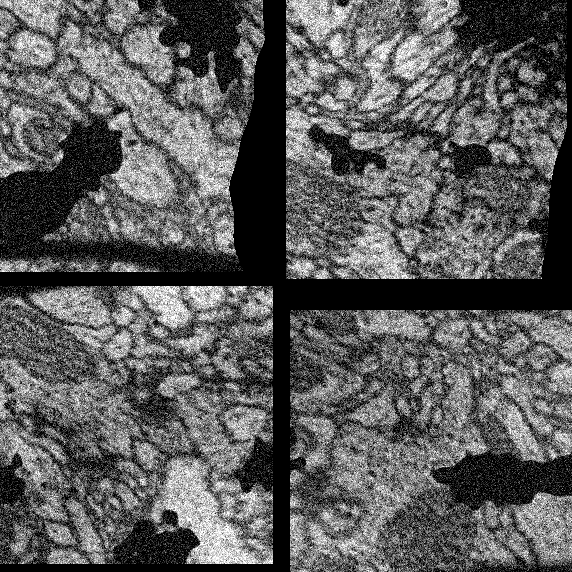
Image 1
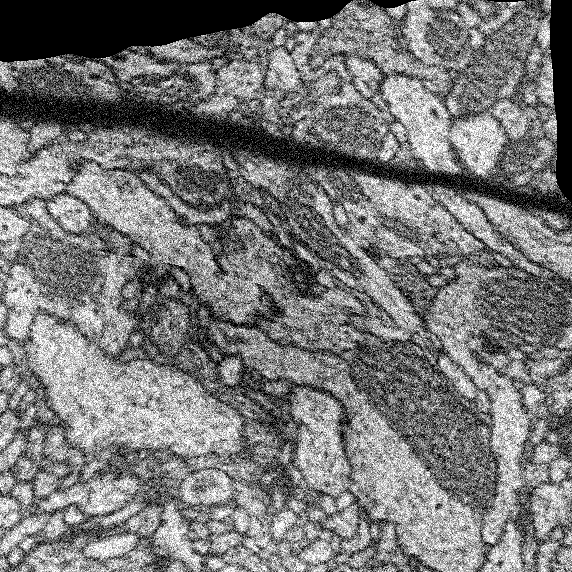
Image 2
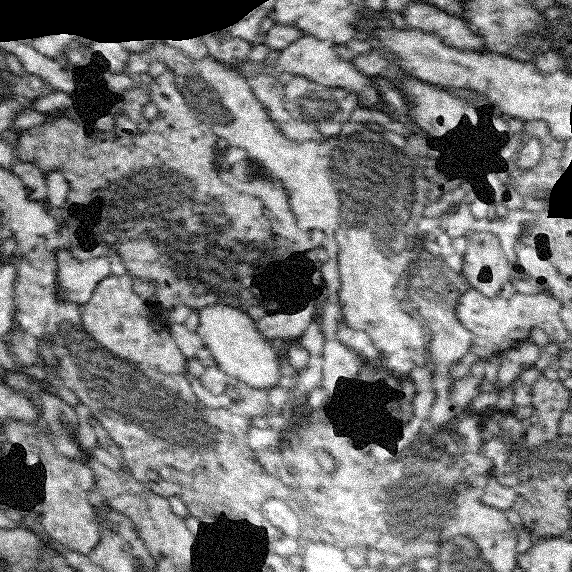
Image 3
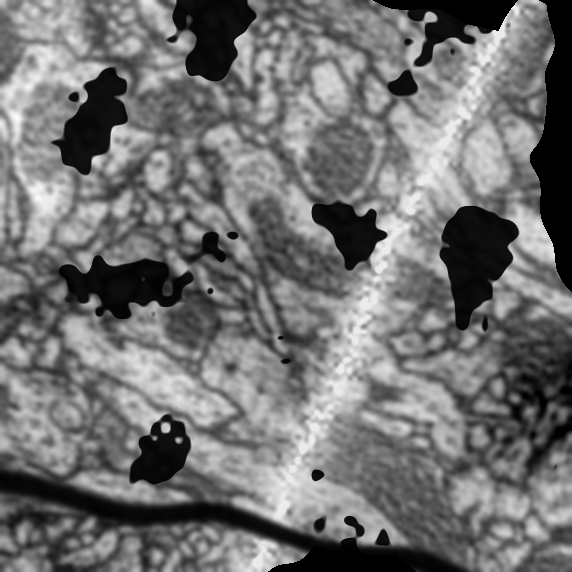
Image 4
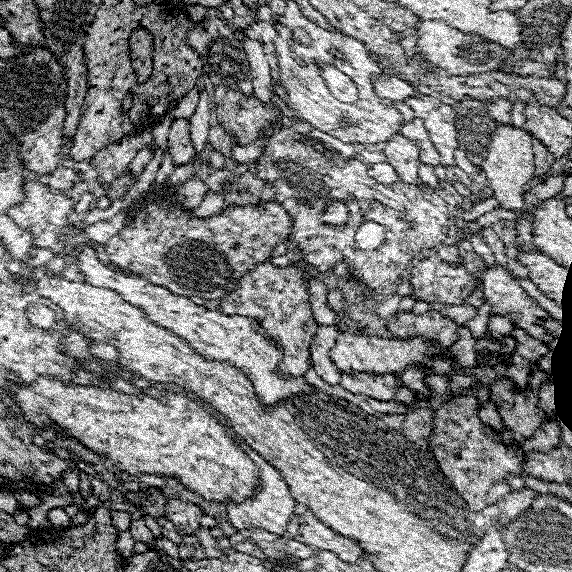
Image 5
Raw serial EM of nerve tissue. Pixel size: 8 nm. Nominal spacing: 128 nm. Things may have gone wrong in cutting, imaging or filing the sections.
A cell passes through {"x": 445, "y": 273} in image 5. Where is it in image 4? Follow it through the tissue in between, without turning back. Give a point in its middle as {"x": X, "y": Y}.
{"x": 435, "y": 320}

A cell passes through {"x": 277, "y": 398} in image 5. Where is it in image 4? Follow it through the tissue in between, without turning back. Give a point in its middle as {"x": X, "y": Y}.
{"x": 154, "y": 373}

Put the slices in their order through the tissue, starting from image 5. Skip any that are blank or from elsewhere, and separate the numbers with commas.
5, 4, 2, 3, 1

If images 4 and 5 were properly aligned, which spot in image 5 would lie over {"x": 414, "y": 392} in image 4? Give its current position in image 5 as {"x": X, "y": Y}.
{"x": 391, "y": 354}

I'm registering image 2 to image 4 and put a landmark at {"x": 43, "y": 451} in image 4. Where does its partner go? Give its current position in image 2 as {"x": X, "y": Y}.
{"x": 107, "y": 334}

